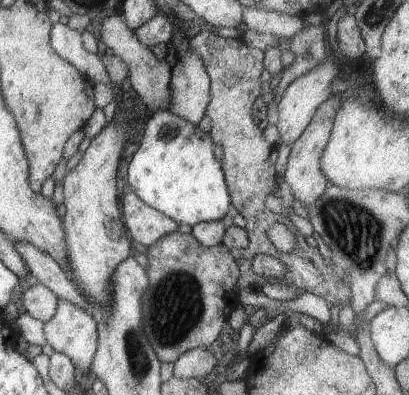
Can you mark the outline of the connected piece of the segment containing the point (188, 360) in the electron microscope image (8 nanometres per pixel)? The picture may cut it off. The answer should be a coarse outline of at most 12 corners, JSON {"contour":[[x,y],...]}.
{"contour":[[194,347],[174,361],[176,378],[209,378],[216,371],[207,348]]}

